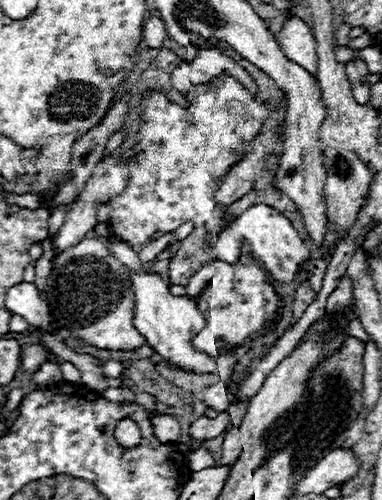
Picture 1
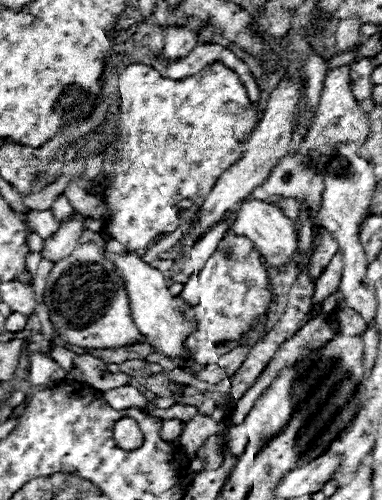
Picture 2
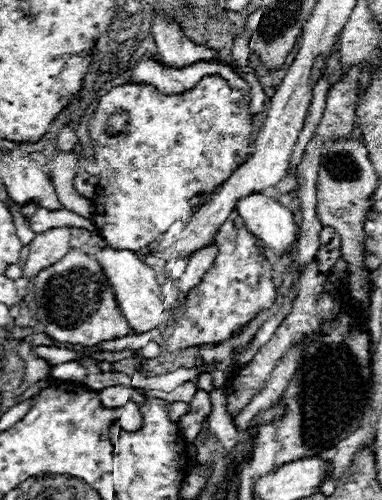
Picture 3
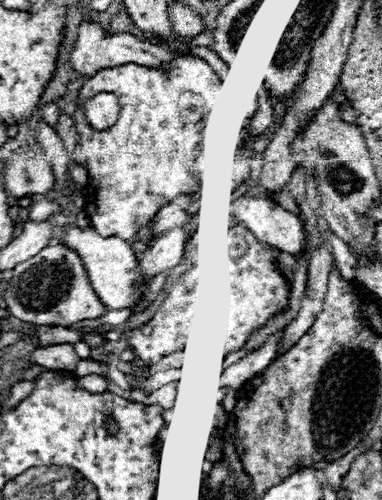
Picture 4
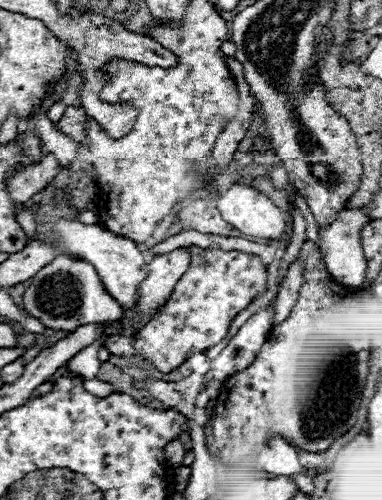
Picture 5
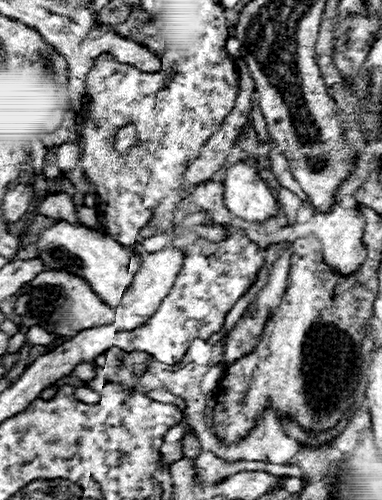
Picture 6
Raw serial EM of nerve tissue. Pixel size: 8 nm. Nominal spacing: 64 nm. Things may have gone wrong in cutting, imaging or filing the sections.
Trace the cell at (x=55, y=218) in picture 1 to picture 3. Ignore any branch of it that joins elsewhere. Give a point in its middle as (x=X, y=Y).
(x=23, y=185)

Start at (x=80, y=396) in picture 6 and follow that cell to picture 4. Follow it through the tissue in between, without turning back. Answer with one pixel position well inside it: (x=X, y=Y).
(x=95, y=385)

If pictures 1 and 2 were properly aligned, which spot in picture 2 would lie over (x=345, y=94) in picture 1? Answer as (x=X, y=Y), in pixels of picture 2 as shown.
(x=344, y=95)

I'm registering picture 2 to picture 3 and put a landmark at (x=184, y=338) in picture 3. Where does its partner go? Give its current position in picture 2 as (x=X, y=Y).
(x=184, y=357)

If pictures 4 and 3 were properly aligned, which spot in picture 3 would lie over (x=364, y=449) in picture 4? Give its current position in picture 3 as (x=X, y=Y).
(x=355, y=437)

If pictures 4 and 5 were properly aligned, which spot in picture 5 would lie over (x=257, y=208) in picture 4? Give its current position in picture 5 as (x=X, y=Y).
(x=245, y=205)

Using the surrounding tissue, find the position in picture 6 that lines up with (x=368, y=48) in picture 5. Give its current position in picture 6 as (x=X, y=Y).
(x=370, y=40)

